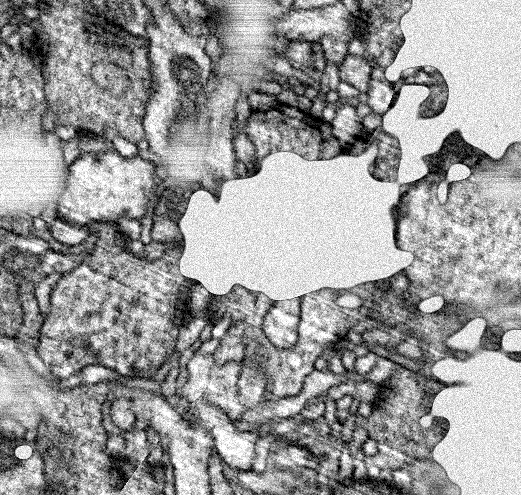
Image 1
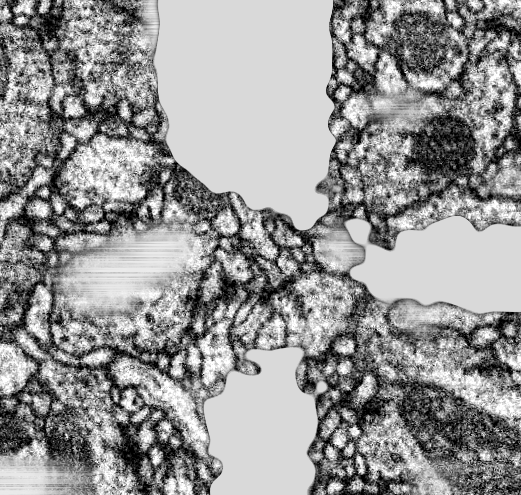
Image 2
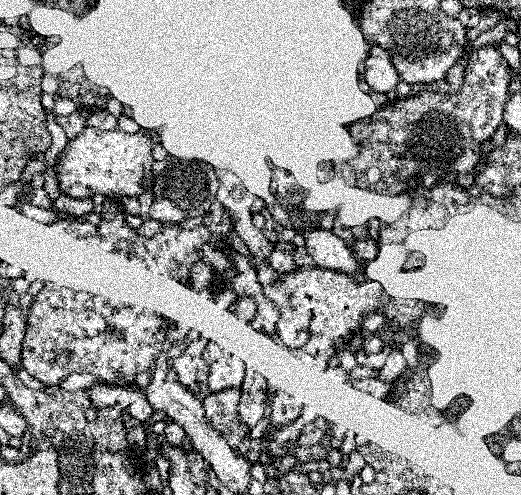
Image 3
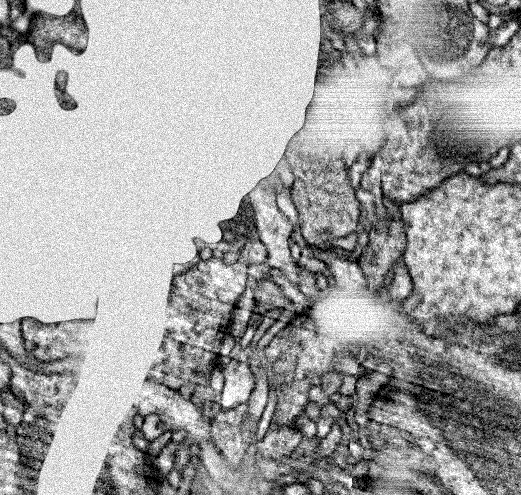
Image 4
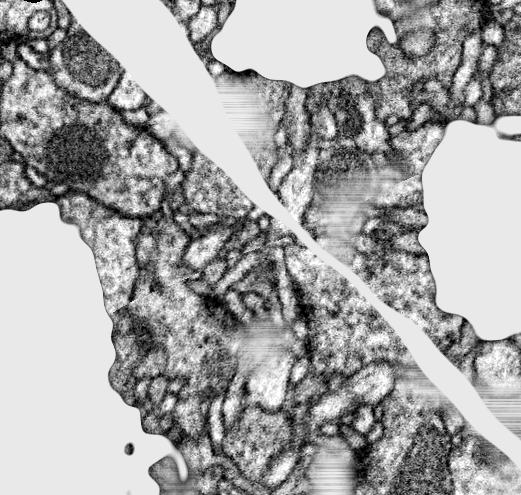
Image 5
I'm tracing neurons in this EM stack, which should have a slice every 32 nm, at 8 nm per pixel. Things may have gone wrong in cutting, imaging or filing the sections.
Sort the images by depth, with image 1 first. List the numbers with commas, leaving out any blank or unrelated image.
1, 3, 2, 4, 5

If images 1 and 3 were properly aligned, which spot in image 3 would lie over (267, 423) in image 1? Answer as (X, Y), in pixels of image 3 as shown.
(265, 449)

